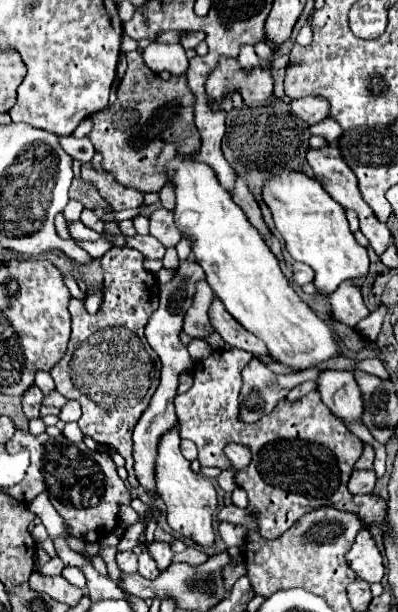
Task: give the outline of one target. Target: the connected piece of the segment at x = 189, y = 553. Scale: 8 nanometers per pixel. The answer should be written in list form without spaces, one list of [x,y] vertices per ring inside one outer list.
[[[192,546],[186,548],[182,554],[174,554],[174,558],[172,558],[172,562],[188,562],[190,566],[200,566],[206,560],[208,560],[208,556],[204,552],[200,552],[200,550],[192,548]]]

